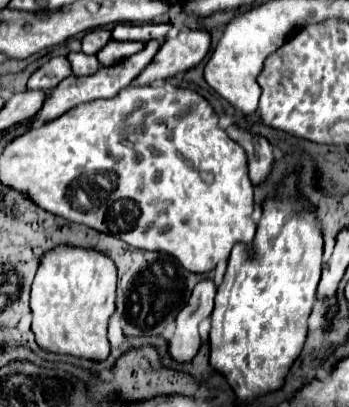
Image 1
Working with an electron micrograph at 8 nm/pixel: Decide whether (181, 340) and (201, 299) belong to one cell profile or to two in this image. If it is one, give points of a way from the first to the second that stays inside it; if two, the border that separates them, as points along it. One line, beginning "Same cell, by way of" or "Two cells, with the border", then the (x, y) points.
Same cell, by way of (194, 320)

